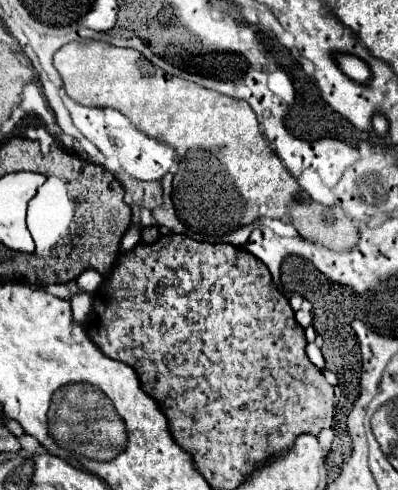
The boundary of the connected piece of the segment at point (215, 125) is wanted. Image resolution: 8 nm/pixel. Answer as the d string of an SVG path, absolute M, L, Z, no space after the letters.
M77 40L65 44L55 52L53 64L63 78L67 96L85 106L111 106L127 116L133 126L155 140L163 140L179 154L179 172L173 176L173 204L179 220L195 232L209 236L223 236L239 226L251 224L259 216L279 218L295 226L301 238L325 244L331 250L349 250L359 240L359 232L351 218L339 206L323 206L315 202L295 182L283 162L269 148L265 136L259 132L255 112L245 100L235 100L199 84L171 76L159 66L151 64L141 52L131 48L117 48L99 40Z

